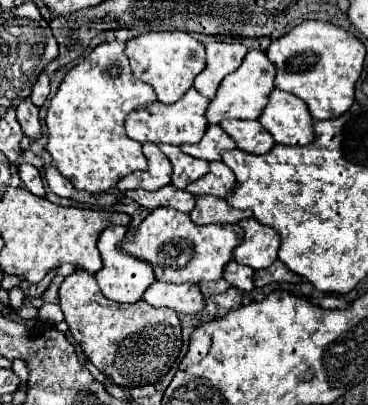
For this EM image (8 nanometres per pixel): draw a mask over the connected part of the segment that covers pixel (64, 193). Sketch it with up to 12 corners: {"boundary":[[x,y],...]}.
{"boundary":[[52,164],[44,166],[50,190],[60,198],[76,198],[78,190]]}

